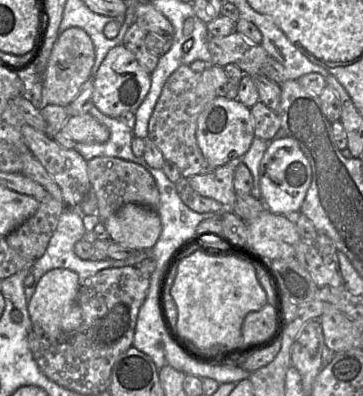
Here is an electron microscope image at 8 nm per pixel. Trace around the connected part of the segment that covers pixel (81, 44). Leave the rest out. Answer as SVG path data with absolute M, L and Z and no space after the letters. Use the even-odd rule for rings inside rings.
M79 27L61 32L55 41L42 80L44 104L68 106L78 95L82 85L91 77L95 62L95 49L89 35Z

